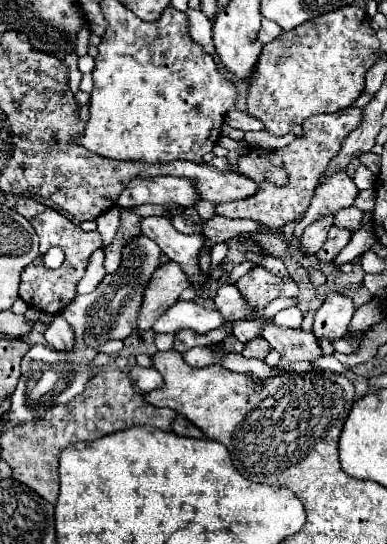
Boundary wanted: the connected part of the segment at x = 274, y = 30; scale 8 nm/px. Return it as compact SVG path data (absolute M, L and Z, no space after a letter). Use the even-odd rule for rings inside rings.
M262 19L262 27L260 27L260 33L258 33L260 43L264 43L264 45L266 45L266 43L274 41L280 33L282 33L282 29L278 27L278 23L268 21L268 19Z

